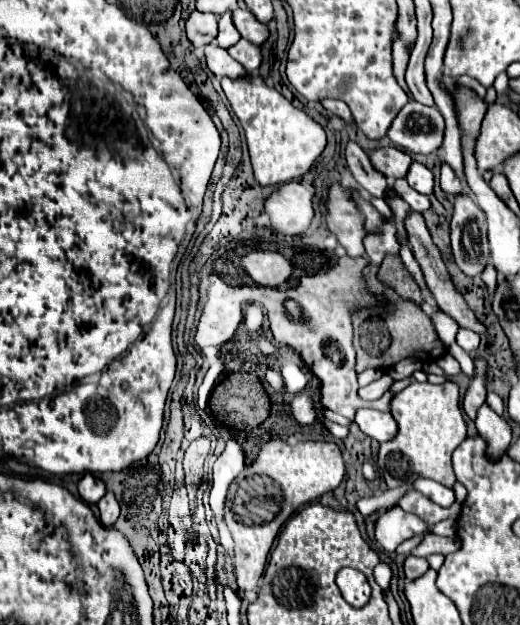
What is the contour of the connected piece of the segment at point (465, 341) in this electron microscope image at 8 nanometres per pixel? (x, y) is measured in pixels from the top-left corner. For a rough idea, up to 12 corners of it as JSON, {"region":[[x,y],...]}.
{"region":[[460,327],[456,339],[466,353],[474,353],[480,335]]}

